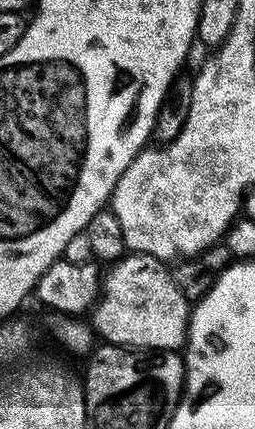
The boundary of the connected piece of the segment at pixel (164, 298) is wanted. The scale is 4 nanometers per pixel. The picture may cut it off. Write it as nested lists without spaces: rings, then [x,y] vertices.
[[[133,252],[125,255],[111,266],[108,274],[102,277],[102,288],[95,306],[90,313],[90,324],[97,334],[100,333],[110,345],[123,345],[137,351],[159,351],[161,349],[179,350],[188,335],[190,301],[180,289],[180,282],[167,269],[165,262],[146,253]]]

